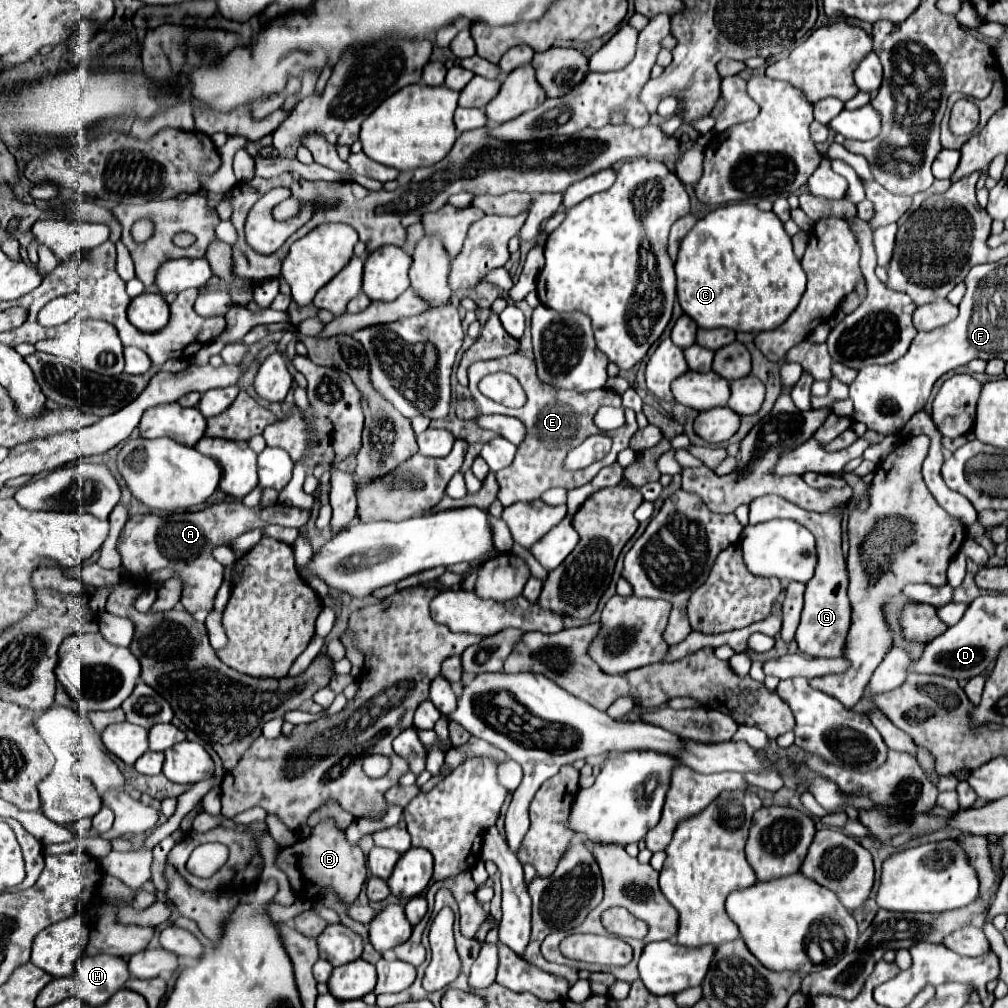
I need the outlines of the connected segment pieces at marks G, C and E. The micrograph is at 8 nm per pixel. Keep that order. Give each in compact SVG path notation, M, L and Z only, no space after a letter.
M761 496L749 504L749 524L765 522L765 518L789 518L805 526L817 542L817 566L813 578L807 582L805 608L801 614L801 624L797 628L795 640L799 650L813 658L839 658L843 656L849 624L851 624L851 604L847 598L847 568L841 552L841 514L843 506L835 506L831 512L809 512L803 510L781 496Z
M733 202L709 212L683 238L675 262L677 298L699 328L731 328L735 332L765 332L779 328L797 308L807 276L793 254L791 238L773 212L763 212L747 202Z
M515 352L507 358L501 358L501 366L503 372L513 374L525 394L527 394L527 404L519 410L511 410L505 408L503 404L495 404L491 398L483 396L477 390L477 384L469 384L471 396L477 402L481 414L505 414L505 416L515 416L517 420L521 420L527 428L527 436L523 440L523 444L519 444L517 448L517 456L513 460L513 464L505 470L499 470L497 476L497 484L499 484L499 494L497 500L503 506L511 506L515 502L529 502L529 500L537 500L541 498L541 494L549 488L561 486L561 488L577 488L583 486L587 482L591 482L595 478L595 474L603 468L609 466L617 460L617 454L629 446L629 440L633 438L633 434L637 432L637 422L635 422L635 412L633 410L625 410L625 424L617 430L611 432L613 438L613 448L611 454L607 458L603 458L597 464L587 466L585 470L577 470L577 472L569 472L563 468L563 460L569 454L569 448L573 450L575 446L579 446L587 436L591 434L599 434L599 428L595 426L593 418L597 414L597 410L601 406L621 406L621 396L611 392L611 390L593 390L593 392L571 392L571 390L561 390L561 388L551 388L551 384L543 384L535 372L535 362L533 358L523 356L521 352Z

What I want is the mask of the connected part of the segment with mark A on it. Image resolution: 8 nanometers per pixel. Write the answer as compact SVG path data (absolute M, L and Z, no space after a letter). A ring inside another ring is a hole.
M221 502L215 506L207 506L197 512L175 512L169 516L145 514L133 516L127 520L125 528L119 536L119 554L127 574L131 576L149 576L161 568L173 568L177 576L183 580L183 596L181 604L189 614L197 610L213 610L215 594L223 582L223 566L213 558L211 550L219 544L227 544L229 540L255 530L267 524L301 528L307 524L311 512L293 508L293 506L269 506L269 508L247 508L243 502Z

